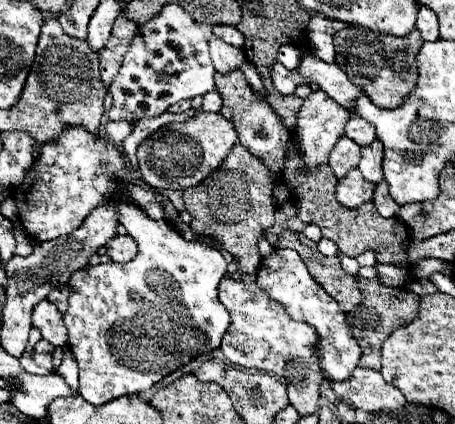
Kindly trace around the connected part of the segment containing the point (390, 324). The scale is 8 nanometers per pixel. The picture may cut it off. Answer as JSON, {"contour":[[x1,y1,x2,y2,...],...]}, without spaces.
{"contour":[[359,278,357,286,363,294,363,300,351,314,347,314,347,324,351,326,353,336,357,338,361,352,363,352,359,366,379,370,381,368,381,344,393,330,397,330,397,328,409,324,413,318,417,318,421,298,415,292,409,292,405,288,387,288,387,286,379,284,377,280]]}

